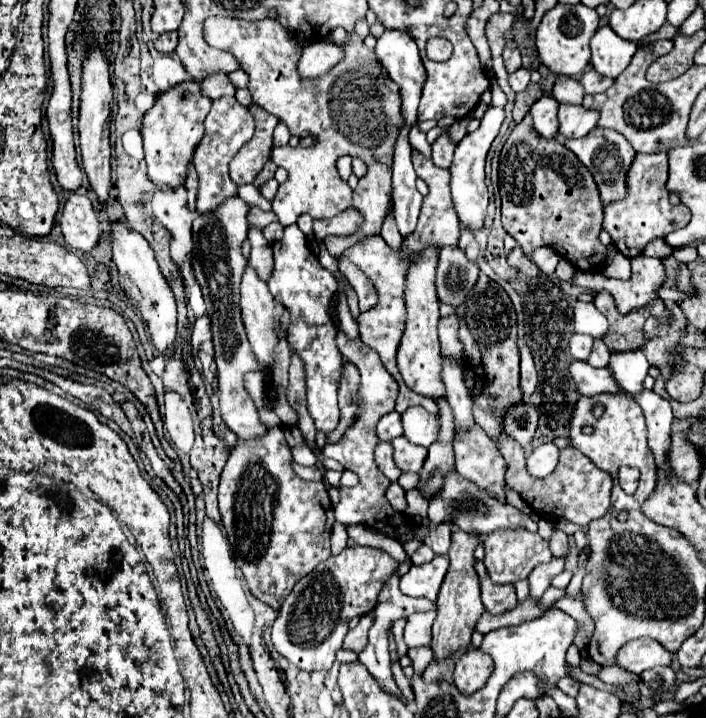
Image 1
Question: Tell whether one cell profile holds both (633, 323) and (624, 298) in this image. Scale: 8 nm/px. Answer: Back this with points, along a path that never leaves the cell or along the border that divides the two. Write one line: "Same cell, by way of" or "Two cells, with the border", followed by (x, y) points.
Two cells, with the border (606, 292), (612, 296), (616, 311), (619, 311), (620, 315), (627, 315), (629, 312), (634, 311), (634, 309), (649, 308)

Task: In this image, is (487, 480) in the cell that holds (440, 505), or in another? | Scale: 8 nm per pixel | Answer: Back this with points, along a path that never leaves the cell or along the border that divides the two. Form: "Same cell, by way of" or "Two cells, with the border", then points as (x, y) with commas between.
Two cells, with the border (456, 471), (460, 474), (460, 477), (474, 482), (481, 490), (487, 491), (492, 497), (496, 497), (496, 499), (504, 503), (507, 502)

